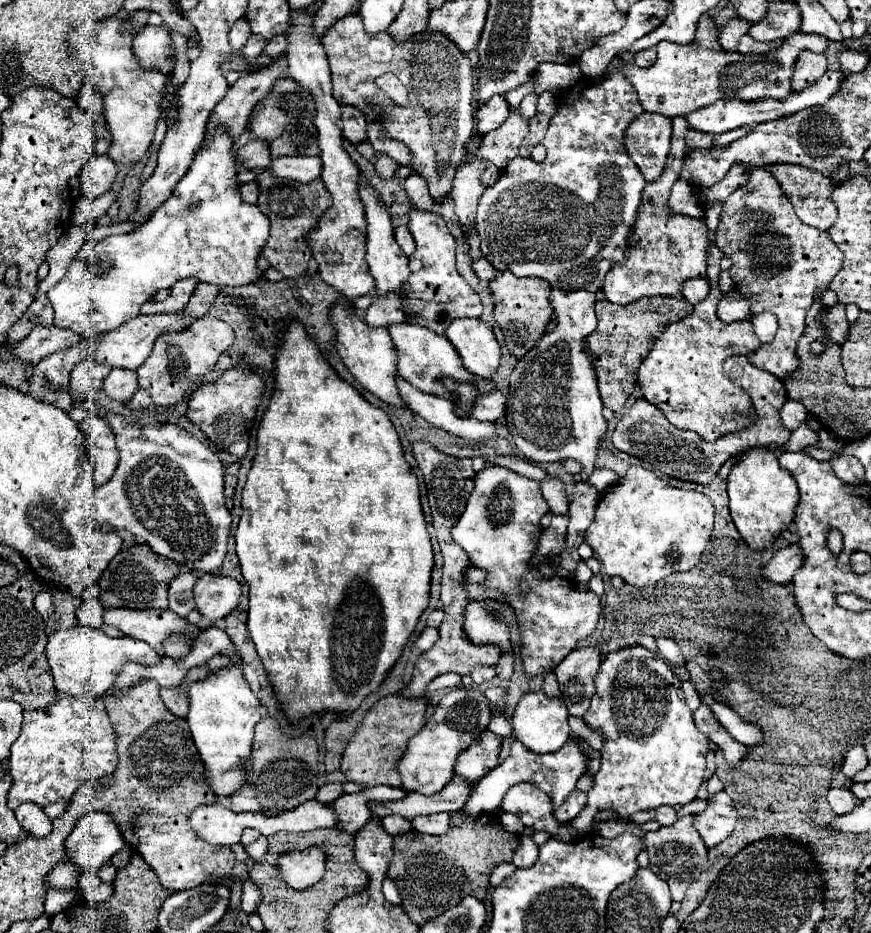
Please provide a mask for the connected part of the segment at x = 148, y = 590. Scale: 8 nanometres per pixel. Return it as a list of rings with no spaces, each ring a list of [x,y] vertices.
[[[134,545],[120,551],[108,569],[102,573],[100,601],[104,607],[130,607],[130,609],[168,609],[168,583],[180,573],[178,563],[154,555],[146,545]]]

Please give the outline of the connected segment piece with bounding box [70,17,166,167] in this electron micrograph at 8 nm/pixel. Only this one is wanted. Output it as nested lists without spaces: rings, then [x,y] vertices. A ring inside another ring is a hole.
[[[108,17],[94,23],[84,23],[70,33],[70,43],[72,49],[88,57],[92,65],[88,77],[102,93],[104,117],[112,133],[112,145],[108,157],[112,157],[112,161],[120,167],[134,167],[152,145],[154,127],[160,115],[158,101],[164,91],[166,77],[156,69],[142,69],[138,65],[138,59],[132,53],[134,33],[120,33],[118,27],[122,27],[120,17]]]

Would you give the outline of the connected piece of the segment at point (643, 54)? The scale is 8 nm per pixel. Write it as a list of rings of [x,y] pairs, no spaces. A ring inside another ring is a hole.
[[[656,47],[636,53],[636,65],[638,67],[650,67],[650,65],[654,65],[654,59],[656,59]]]

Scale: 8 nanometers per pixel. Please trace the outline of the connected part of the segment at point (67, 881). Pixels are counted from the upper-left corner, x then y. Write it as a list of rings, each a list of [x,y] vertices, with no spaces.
[[[56,863],[56,867],[50,871],[50,875],[46,875],[46,883],[48,889],[72,889],[78,883],[78,871],[74,871],[74,867],[70,863]]]

